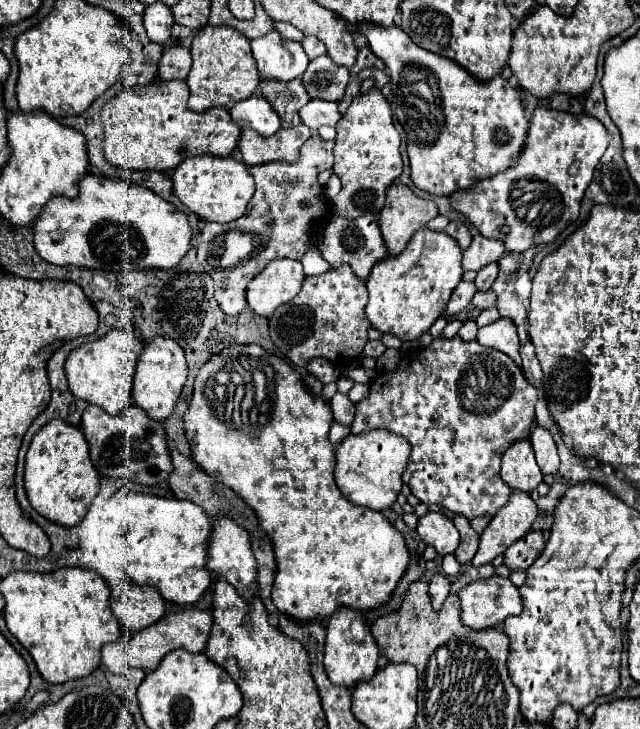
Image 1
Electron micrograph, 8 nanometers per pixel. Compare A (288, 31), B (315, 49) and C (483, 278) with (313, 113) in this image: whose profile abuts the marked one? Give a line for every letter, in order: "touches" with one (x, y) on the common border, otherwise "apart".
A: apart
B: apart
C: apart

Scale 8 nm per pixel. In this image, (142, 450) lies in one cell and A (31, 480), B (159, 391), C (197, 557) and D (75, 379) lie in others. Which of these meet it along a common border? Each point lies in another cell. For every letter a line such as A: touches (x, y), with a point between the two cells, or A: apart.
A: touches (88, 451)
B: touches (147, 414)
C: touches (115, 477)
D: touches (108, 412)

